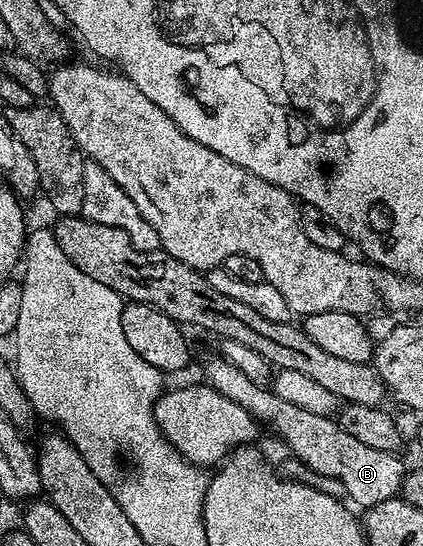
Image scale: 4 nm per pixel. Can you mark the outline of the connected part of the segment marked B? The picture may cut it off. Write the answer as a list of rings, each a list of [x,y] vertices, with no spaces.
[[[218,354],[212,356],[212,360],[203,368],[204,377],[202,376],[202,379],[207,387],[217,390],[217,394],[225,394],[225,398],[229,398],[229,402],[237,402],[237,406],[245,406],[245,410],[249,410],[249,414],[253,414],[255,419],[262,422],[266,427],[268,424],[287,443],[288,450],[309,471],[316,472],[319,476],[328,476],[331,480],[340,480],[343,483],[344,490],[351,495],[352,501],[350,500],[350,503],[352,505],[360,504],[360,509],[366,510],[386,500],[396,499],[400,495],[405,467],[403,468],[402,462],[398,460],[400,457],[396,453],[373,450],[372,447],[357,442],[356,438],[353,438],[352,435],[347,434],[342,429],[338,419],[322,416],[321,414],[309,414],[309,410],[301,410],[298,406],[292,406],[290,402],[277,398],[277,394],[271,391],[270,387],[249,382],[249,378],[245,378],[245,374],[241,374],[241,370],[237,370],[237,366],[233,366],[228,360],[224,360],[222,356]]]

